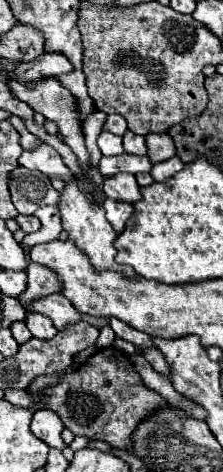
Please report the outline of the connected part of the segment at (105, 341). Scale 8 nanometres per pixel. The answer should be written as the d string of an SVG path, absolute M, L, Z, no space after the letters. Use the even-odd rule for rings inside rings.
M105 326L100 330L100 334L96 341L96 346L98 348L106 348L112 345L116 335L110 326Z

